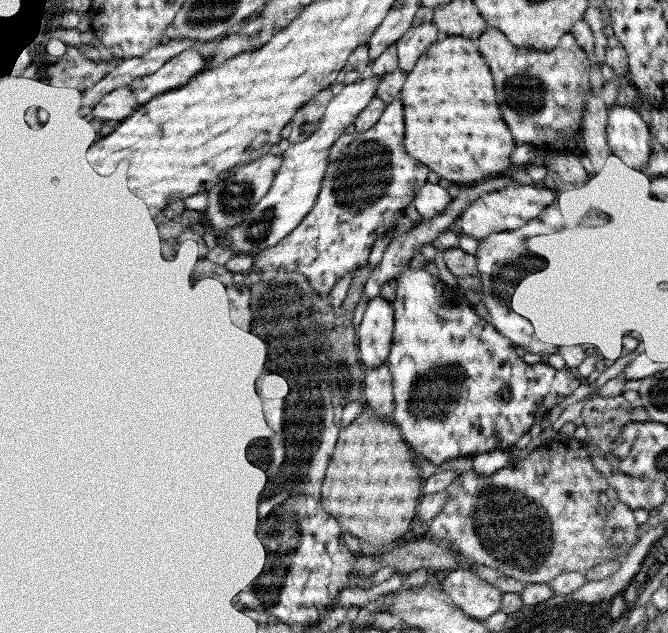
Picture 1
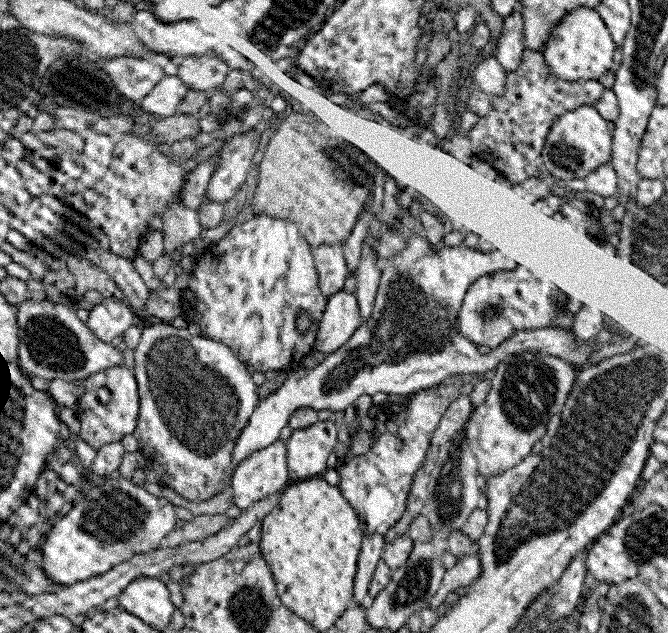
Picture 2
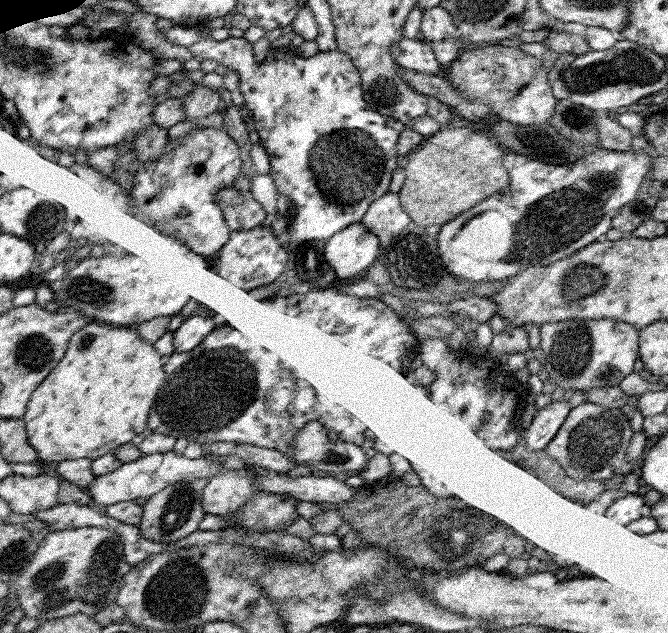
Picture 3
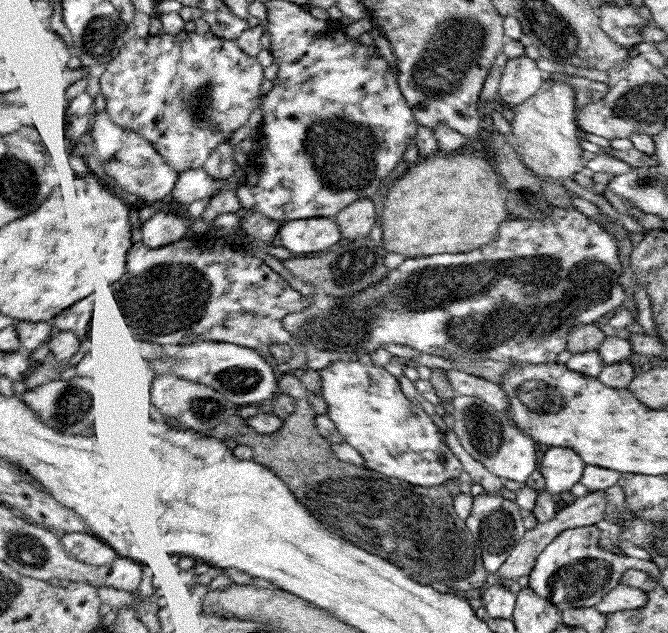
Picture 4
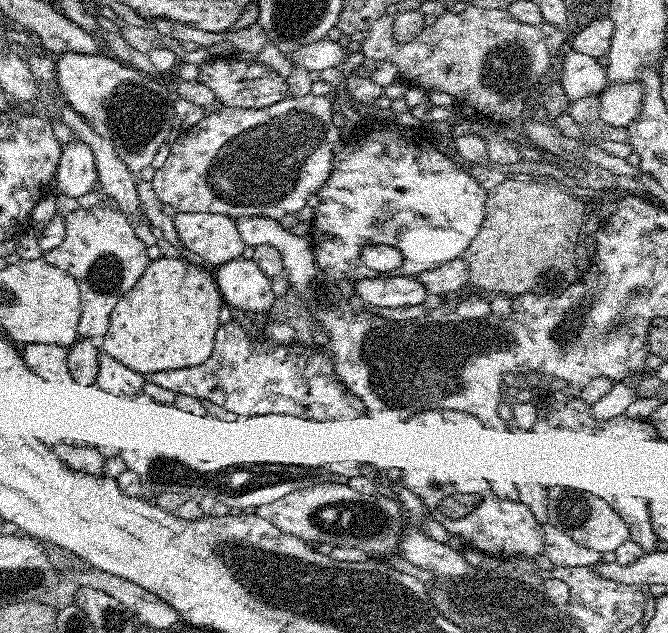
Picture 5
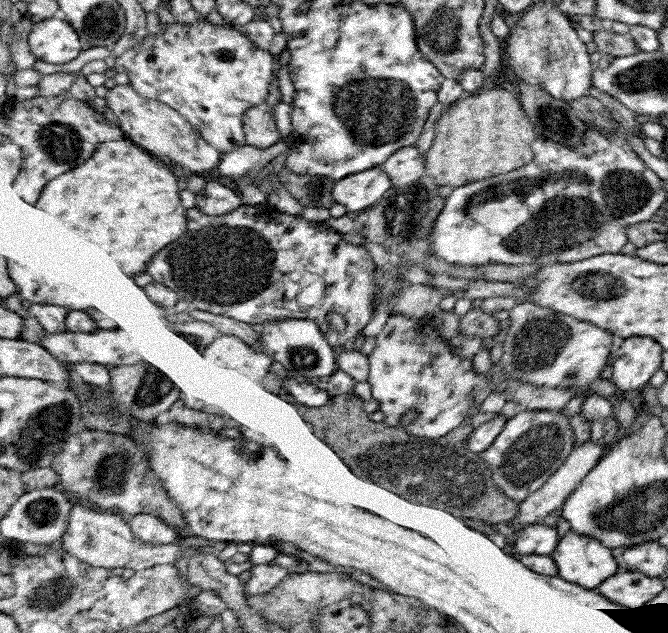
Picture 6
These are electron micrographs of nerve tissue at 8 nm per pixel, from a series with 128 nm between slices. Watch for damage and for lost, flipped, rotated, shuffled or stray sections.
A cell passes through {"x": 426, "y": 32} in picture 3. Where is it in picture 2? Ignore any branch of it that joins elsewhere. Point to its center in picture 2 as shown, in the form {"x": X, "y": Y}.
{"x": 163, "y": 100}

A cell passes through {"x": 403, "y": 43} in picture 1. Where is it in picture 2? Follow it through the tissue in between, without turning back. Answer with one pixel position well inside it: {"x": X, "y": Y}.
{"x": 355, "y": 630}

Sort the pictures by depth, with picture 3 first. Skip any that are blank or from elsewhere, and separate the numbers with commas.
3, 6, 4, 1, 5, 2

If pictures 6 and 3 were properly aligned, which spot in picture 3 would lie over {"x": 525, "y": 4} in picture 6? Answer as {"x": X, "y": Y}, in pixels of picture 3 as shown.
{"x": 456, "y": 39}

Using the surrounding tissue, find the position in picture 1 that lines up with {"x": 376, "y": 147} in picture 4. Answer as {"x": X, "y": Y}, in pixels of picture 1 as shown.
{"x": 433, "y": 431}

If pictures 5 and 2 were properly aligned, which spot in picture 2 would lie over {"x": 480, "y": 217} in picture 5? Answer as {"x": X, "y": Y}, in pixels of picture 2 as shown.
{"x": 285, "y": 216}

